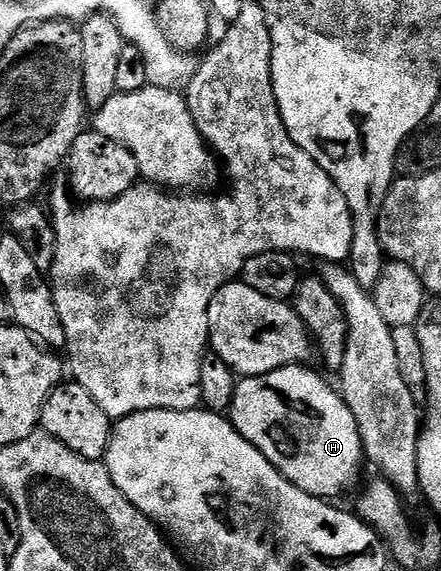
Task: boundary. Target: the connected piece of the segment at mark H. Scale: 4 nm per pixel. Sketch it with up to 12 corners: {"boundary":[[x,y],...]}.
{"boundary":[[313,370],[235,386],[229,420],[314,497],[365,465],[353,411]]}

